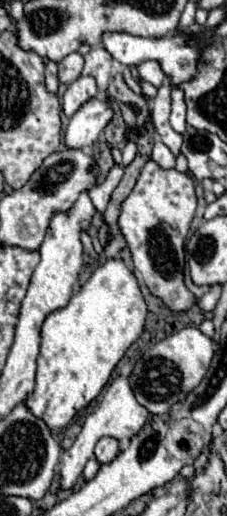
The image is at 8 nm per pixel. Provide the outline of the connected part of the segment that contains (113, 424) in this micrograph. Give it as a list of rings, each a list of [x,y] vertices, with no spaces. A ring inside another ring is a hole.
[[[115,377],[103,395],[103,401],[99,403],[99,407],[85,419],[81,433],[77,435],[73,447],[69,451],[61,453],[59,459],[60,489],[71,489],[82,475],[83,469],[87,461],[94,457],[94,449],[98,440],[102,437],[115,437],[117,441],[123,439],[131,439],[133,435],[137,435],[141,431],[141,427],[145,427],[145,423],[149,421],[151,413],[145,411],[145,407],[141,407],[133,395],[133,389],[129,385],[129,377]]]

